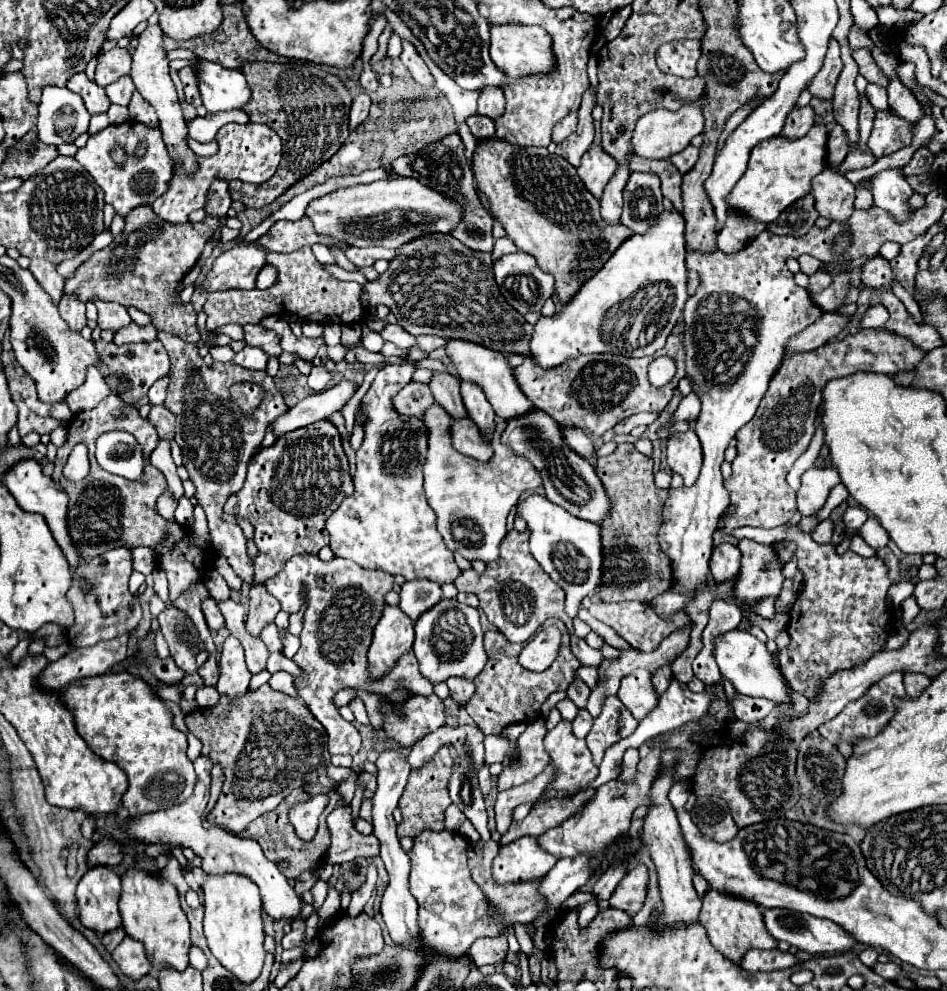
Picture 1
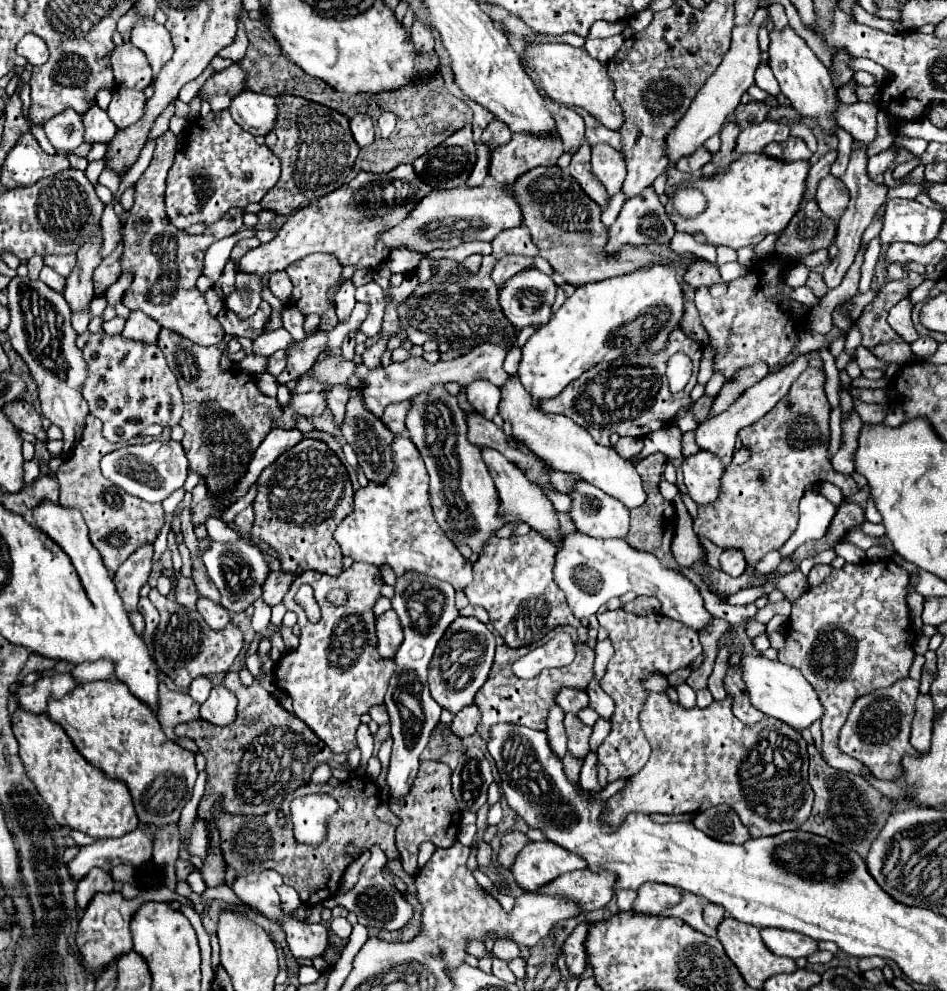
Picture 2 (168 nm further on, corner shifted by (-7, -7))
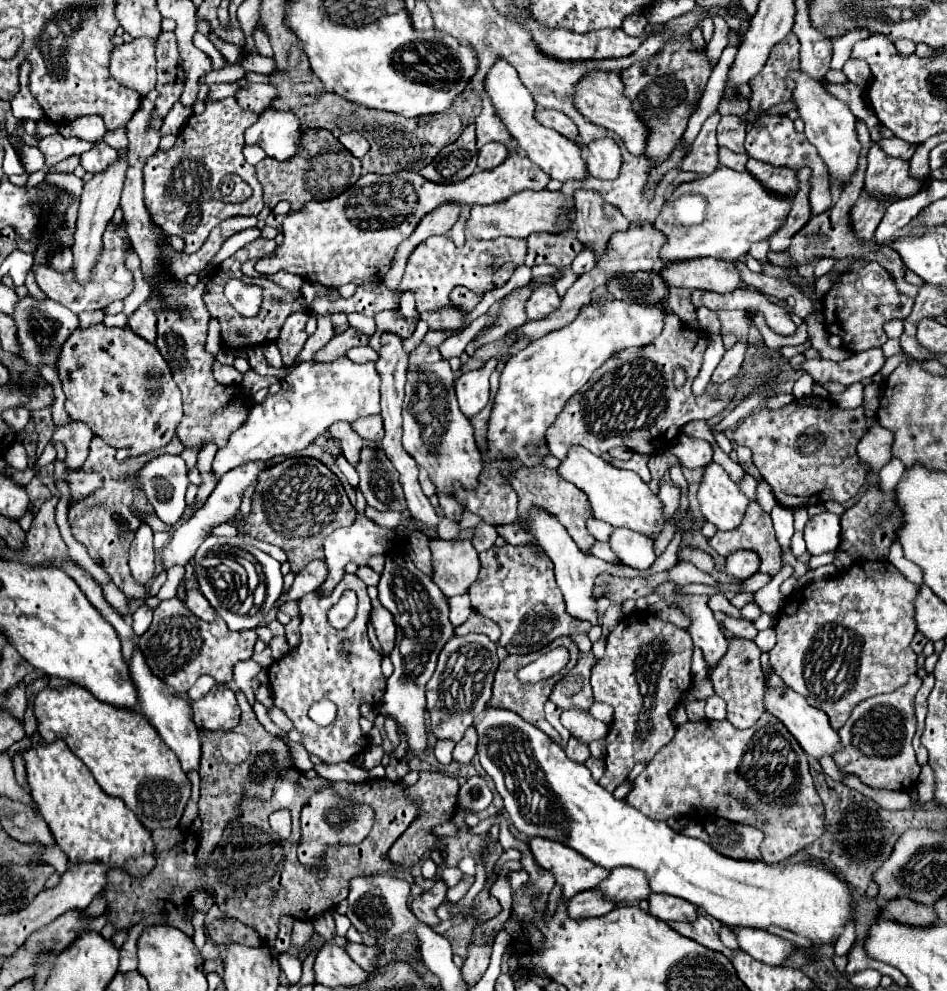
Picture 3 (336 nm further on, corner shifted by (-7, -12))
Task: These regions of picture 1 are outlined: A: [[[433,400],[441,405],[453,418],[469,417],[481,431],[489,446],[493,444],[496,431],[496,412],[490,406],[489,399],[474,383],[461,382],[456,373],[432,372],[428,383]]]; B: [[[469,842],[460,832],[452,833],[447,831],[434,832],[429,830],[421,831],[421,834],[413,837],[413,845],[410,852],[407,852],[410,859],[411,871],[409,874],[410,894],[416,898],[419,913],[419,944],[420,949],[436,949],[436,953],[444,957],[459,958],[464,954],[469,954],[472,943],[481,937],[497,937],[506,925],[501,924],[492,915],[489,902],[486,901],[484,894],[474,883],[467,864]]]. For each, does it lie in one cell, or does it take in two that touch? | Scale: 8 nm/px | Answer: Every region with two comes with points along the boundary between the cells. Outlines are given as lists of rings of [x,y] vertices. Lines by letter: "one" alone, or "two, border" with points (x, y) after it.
A: two, border (461, 382), (460, 396), (467, 415)
B: one

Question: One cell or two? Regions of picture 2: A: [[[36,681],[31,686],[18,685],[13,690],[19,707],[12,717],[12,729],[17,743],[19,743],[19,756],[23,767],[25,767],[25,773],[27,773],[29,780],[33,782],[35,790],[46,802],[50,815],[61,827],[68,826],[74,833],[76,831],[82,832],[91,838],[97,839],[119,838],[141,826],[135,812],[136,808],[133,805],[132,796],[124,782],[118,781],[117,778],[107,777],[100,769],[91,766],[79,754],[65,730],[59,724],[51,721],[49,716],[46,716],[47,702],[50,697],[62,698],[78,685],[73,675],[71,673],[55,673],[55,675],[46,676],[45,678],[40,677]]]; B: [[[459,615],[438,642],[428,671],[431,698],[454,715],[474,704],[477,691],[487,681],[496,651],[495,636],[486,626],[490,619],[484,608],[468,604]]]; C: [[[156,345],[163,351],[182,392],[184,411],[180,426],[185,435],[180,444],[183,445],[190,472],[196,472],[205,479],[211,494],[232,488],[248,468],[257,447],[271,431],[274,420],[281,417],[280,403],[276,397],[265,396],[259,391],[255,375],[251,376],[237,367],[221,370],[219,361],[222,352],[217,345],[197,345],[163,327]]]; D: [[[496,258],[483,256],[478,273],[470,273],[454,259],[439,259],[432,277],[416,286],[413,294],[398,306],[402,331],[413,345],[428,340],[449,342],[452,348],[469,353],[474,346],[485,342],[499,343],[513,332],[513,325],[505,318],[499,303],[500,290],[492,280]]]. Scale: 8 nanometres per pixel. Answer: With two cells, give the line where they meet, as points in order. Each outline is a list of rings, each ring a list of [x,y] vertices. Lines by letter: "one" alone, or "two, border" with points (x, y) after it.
A: two, border (18, 708), (21, 707), (30, 713), (45, 713)
B: two, border (460, 615), (476, 617), (486, 624)
C: one
D: one

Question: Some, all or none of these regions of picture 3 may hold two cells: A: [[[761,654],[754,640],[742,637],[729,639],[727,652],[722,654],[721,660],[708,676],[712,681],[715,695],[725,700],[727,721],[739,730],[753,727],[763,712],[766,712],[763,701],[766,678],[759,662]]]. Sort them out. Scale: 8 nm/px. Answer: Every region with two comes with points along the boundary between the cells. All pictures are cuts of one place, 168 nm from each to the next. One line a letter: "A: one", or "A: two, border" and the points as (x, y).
A: one

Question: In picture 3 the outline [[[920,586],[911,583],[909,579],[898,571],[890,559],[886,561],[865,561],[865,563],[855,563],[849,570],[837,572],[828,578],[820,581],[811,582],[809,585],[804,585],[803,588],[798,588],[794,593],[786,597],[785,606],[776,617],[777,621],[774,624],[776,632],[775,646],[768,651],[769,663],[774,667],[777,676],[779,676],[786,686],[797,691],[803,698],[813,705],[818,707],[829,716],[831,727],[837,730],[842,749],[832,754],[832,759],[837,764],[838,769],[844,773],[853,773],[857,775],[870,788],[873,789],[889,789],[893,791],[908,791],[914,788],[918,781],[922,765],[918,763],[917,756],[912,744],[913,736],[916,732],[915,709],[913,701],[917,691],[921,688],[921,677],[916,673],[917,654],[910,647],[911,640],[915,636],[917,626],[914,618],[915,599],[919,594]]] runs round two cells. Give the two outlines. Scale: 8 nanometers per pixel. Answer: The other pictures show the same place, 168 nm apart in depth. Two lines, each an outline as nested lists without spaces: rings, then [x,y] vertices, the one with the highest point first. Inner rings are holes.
[[[890,559],[855,563],[849,570],[811,582],[786,597],[785,606],[776,617],[775,646],[768,651],[769,663],[786,686],[829,716],[833,729],[841,729],[853,708],[868,697],[892,693],[917,672],[917,654],[910,647],[917,626],[915,599],[920,586],[911,583]]]
[[[915,672],[899,689],[868,697],[853,708],[845,725],[837,730],[842,749],[832,754],[840,771],[857,775],[873,789],[908,791],[914,788],[922,765],[918,763],[912,744],[916,732],[913,701],[921,683],[921,677]]]

